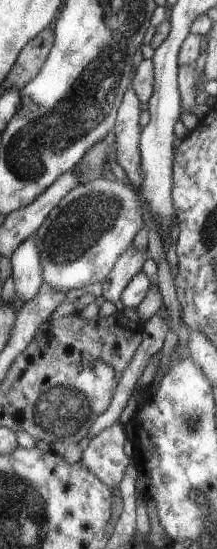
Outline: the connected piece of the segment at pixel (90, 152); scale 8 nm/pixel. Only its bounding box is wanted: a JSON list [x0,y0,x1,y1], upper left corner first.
[73,129,116,184]

